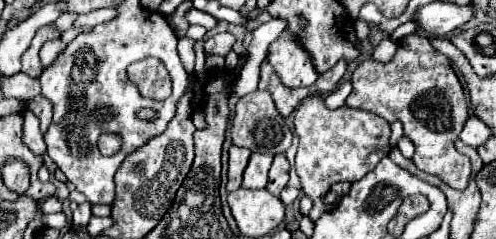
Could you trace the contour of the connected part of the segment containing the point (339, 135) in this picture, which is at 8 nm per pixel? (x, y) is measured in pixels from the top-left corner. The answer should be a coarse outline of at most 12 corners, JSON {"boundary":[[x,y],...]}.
{"boundary":[[311,96],[295,116],[295,168],[326,211],[335,182],[355,182],[391,150],[379,116]]}

